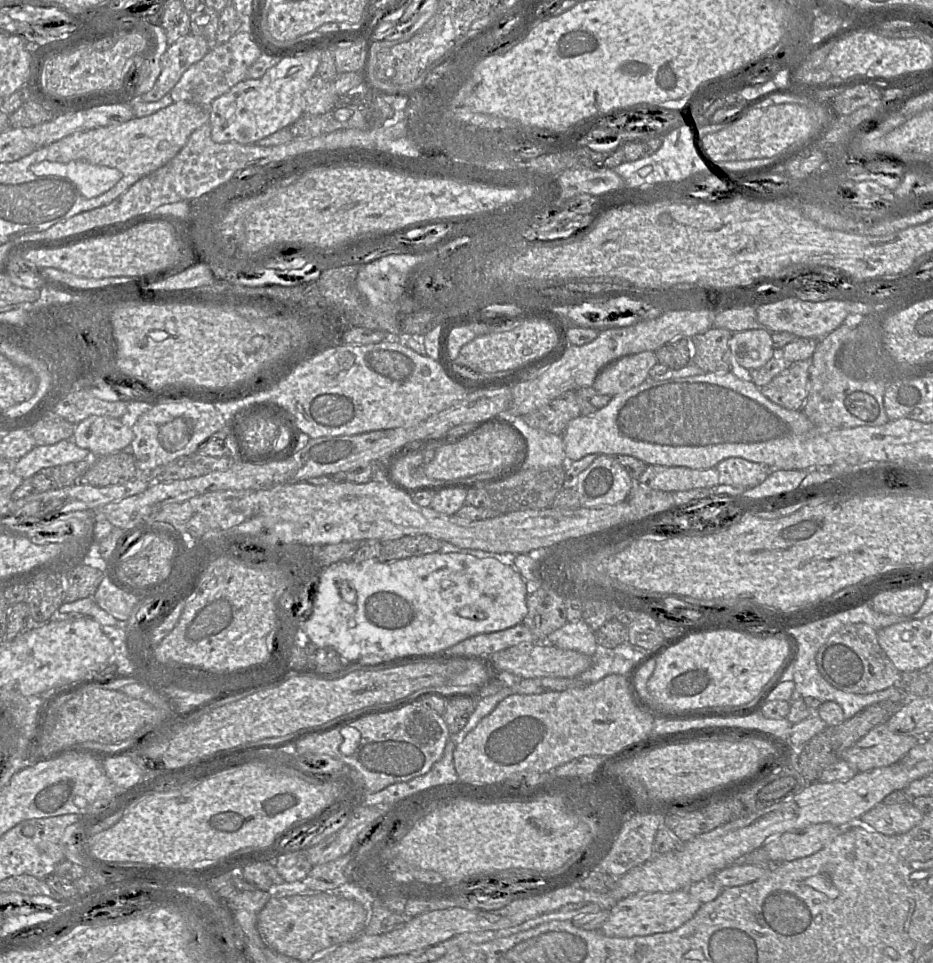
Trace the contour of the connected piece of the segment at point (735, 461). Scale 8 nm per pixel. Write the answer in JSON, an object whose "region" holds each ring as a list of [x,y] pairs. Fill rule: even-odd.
{"region":[[[739,457],[724,459],[715,468],[719,473],[720,484],[736,488],[754,488],[761,484],[769,474],[777,471]]]}

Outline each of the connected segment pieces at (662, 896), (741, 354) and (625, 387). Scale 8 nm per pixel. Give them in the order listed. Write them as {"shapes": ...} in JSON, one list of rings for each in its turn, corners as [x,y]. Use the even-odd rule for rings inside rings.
{"shapes":[[[[685,889],[671,892],[641,893],[620,900],[609,910],[600,931],[608,937],[631,938],[671,932],[694,917],[702,903]]],[[[766,328],[732,333],[728,347],[733,359],[749,371],[764,366],[774,352],[771,332]]],[[[653,351],[621,357],[600,371],[592,387],[612,397],[623,394],[649,379],[649,371],[656,363]]]]}

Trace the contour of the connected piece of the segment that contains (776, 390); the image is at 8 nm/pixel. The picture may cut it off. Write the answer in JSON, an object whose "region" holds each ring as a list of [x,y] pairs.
{"region":[[[810,359],[794,362],[760,388],[773,403],[788,410],[801,410],[809,393]]]}

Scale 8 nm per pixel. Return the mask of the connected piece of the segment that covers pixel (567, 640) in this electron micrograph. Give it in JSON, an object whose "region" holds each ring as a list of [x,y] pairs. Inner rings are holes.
{"region":[[[583,619],[567,622],[564,626],[549,634],[545,639],[538,640],[546,640],[547,643],[552,643],[559,648],[575,650],[588,656],[593,656],[598,650],[596,632]]]}

